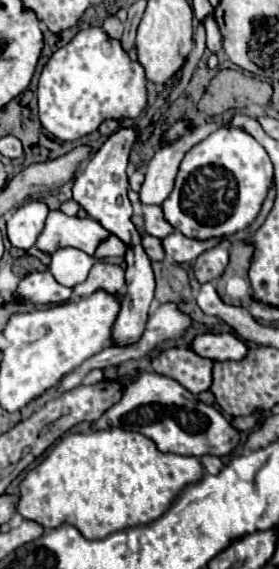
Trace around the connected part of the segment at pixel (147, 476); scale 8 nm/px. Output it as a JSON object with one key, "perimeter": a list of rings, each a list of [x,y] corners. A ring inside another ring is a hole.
{"perimeter":[[[110,427],[88,433],[68,433],[54,445],[42,463],[28,471],[20,481],[16,511],[24,519],[40,523],[44,529],[54,529],[62,523],[68,523],[74,525],[86,539],[104,539],[108,533],[120,531],[124,527],[144,525],[158,519],[158,515],[170,507],[178,491],[186,487],[186,483],[198,481],[202,473],[204,469],[196,457],[162,453],[156,449],[154,441],[136,431]]]}

